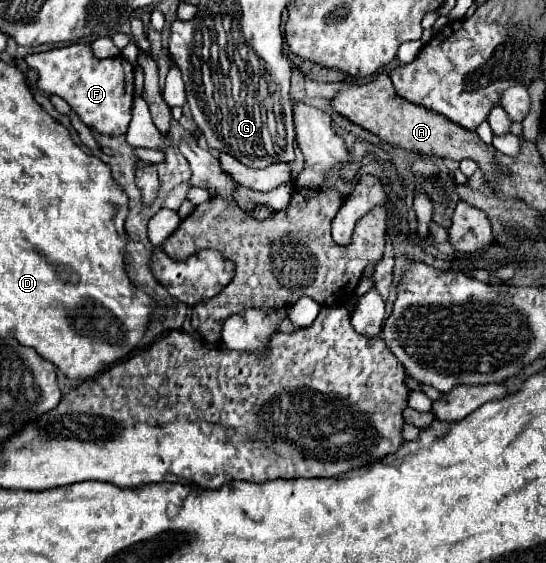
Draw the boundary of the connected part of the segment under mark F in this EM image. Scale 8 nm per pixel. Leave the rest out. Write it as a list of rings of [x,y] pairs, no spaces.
[[[74,43],[70,47],[52,49],[46,53],[30,53],[26,55],[26,63],[30,69],[38,71],[40,89],[66,99],[82,123],[104,135],[126,133],[132,119],[134,67],[124,57],[96,59],[88,43]]]

